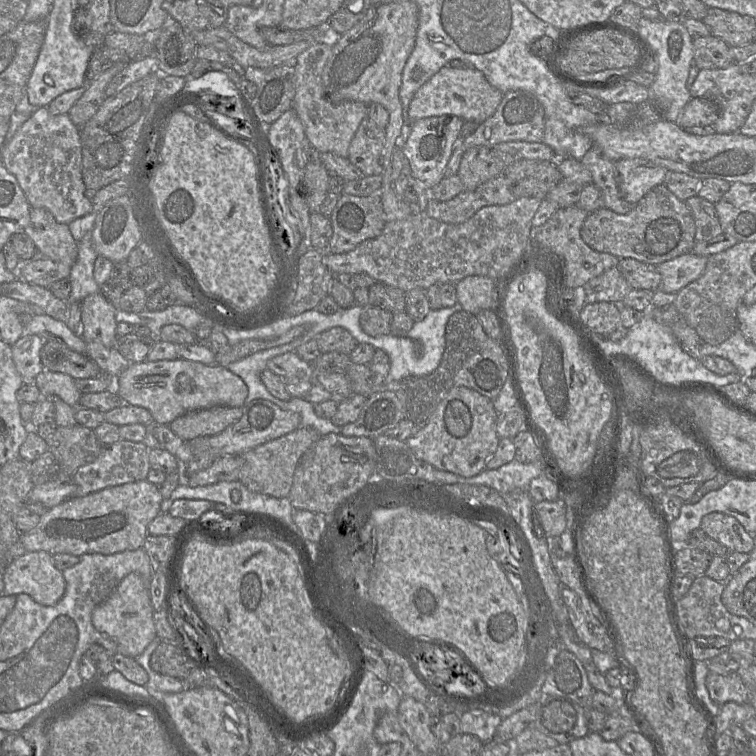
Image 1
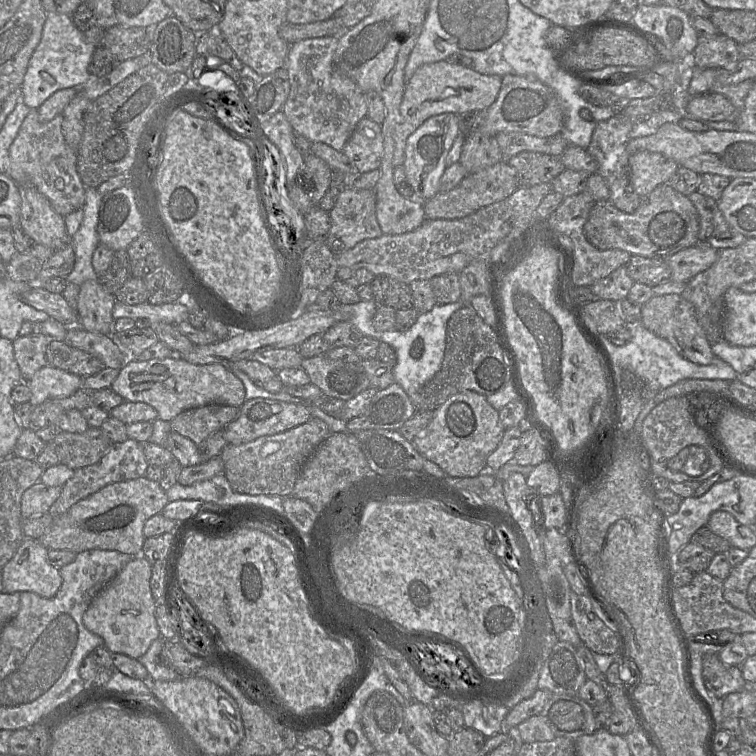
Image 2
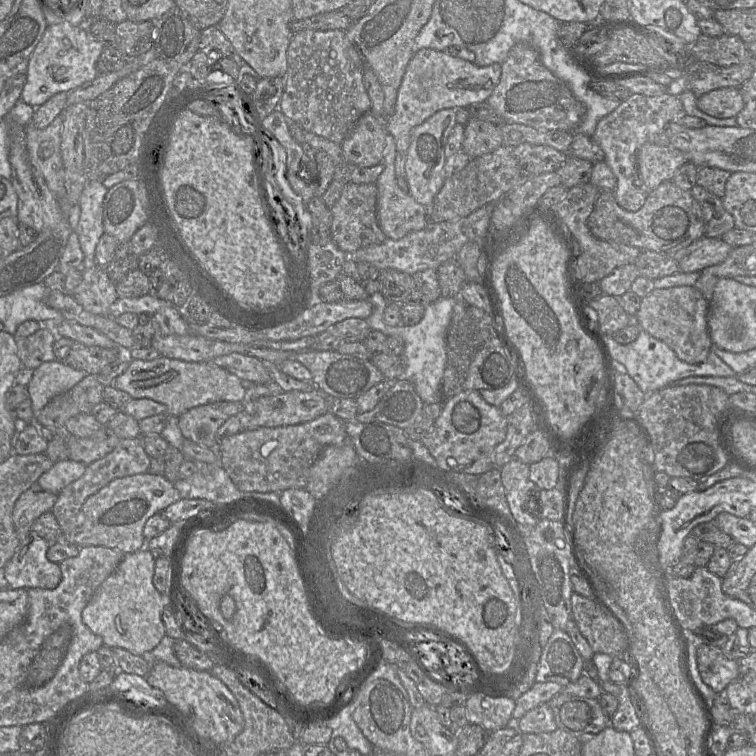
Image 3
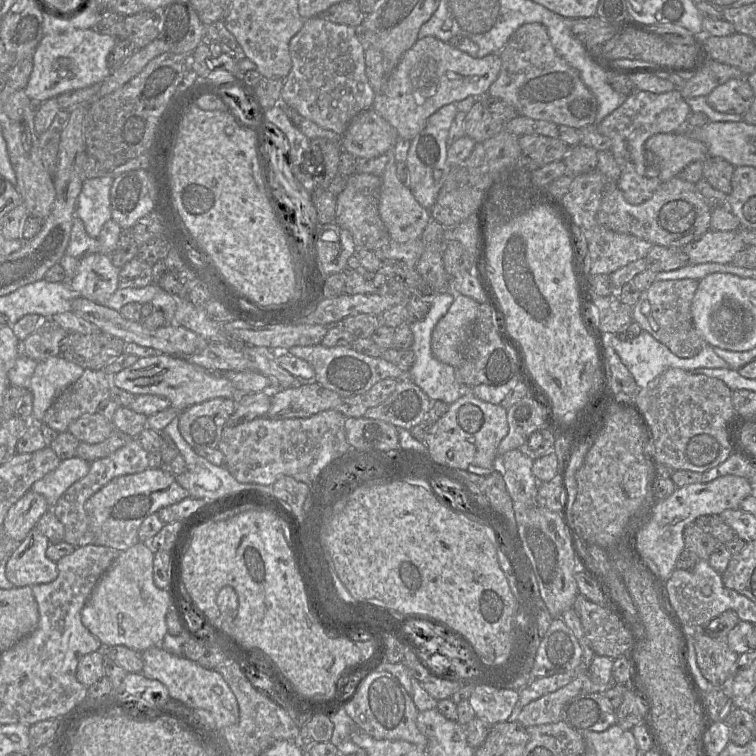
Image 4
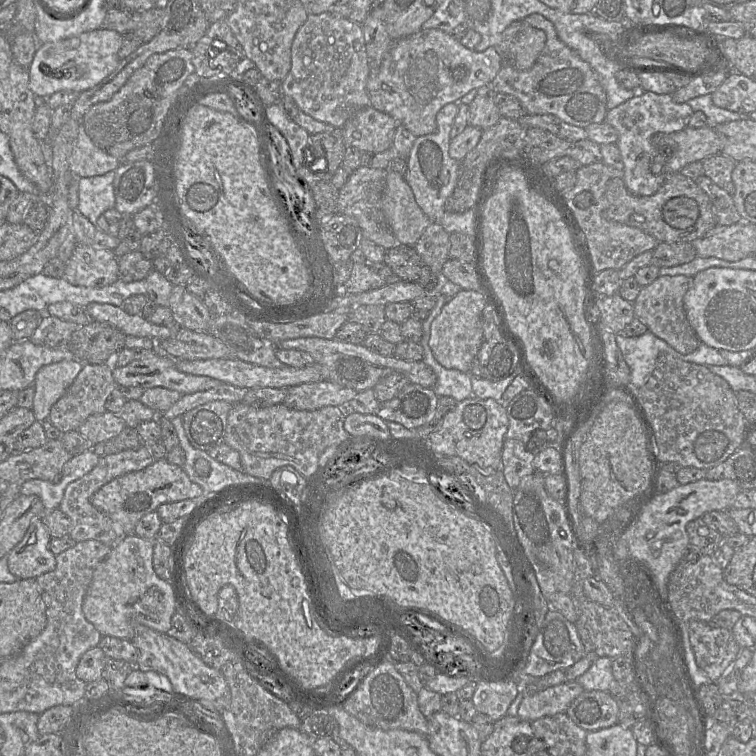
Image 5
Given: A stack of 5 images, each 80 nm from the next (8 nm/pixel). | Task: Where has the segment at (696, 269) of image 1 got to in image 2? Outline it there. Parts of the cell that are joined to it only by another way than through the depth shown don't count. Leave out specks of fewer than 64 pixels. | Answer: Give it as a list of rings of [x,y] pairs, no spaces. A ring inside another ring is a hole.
[[[707,243],[683,249],[667,258],[671,269],[670,279],[675,282],[688,282],[697,274],[711,267],[717,260],[719,250]]]

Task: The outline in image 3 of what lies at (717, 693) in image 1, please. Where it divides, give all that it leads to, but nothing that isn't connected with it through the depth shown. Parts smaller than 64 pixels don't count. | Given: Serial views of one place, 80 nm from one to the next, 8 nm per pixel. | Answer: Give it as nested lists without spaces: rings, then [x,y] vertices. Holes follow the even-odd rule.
[[[698,646],[697,663],[703,682],[715,693],[722,692],[740,676],[738,661],[728,659],[722,648],[716,646]]]

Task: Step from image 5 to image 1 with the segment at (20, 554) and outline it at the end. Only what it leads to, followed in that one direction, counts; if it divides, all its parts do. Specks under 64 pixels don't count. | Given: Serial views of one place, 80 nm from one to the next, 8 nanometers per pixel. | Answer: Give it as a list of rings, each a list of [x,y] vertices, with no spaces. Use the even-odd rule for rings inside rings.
[[[46,551],[27,552],[15,558],[3,571],[4,590],[1,595],[28,594],[44,606],[53,606],[63,597],[66,581],[62,571],[53,563],[52,555]]]

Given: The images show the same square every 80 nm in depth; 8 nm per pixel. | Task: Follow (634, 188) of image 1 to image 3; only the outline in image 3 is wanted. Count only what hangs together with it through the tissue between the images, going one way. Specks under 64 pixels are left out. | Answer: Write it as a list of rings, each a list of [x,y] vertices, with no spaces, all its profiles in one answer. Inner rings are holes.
[[[647,142],[637,151],[639,179],[648,192],[672,180],[686,162],[681,151],[658,142]]]

